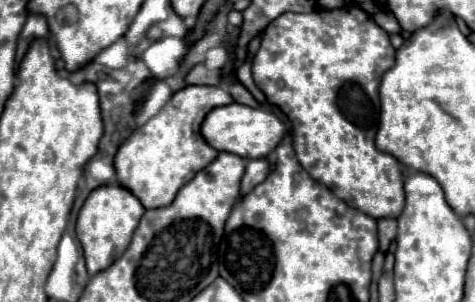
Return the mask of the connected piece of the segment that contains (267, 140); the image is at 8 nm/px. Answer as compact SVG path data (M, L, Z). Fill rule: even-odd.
M231 103L231 105L211 109L211 113L207 113L205 117L205 129L201 127L201 133L205 141L217 151L235 153L243 159L261 159L275 151L275 147L285 135L285 125L271 111L253 109L241 103Z

